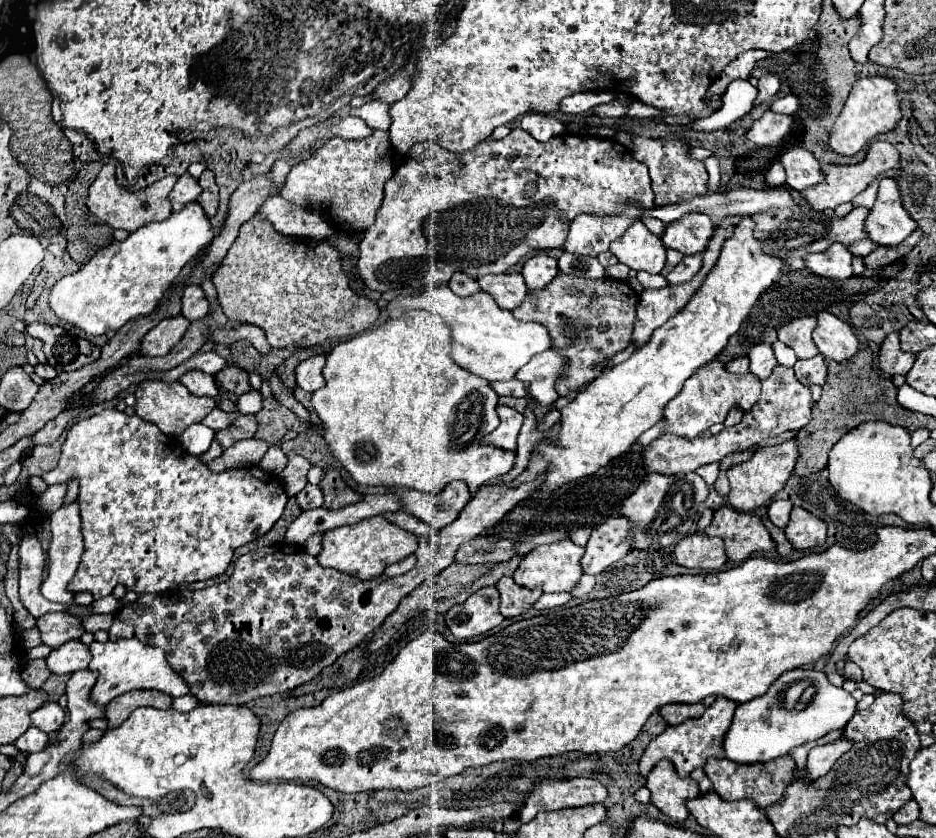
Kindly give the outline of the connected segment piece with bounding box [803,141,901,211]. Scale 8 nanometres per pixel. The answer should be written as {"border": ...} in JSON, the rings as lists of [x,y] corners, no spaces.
{"border":[[[875,141],[869,145],[869,151],[865,155],[865,159],[857,165],[821,165],[823,173],[825,173],[825,181],[817,183],[815,187],[809,187],[803,191],[803,197],[809,201],[809,205],[815,209],[815,211],[823,211],[827,207],[835,209],[837,205],[841,203],[847,203],[851,201],[855,195],[859,195],[875,177],[887,173],[889,169],[897,169],[901,165],[901,157],[899,157],[899,151],[887,143],[887,141]]]}

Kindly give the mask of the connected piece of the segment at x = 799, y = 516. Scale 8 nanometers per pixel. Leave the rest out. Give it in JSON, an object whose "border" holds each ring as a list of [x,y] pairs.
{"border":[[[795,507],[791,511],[789,525],[785,527],[785,535],[795,549],[807,551],[807,549],[813,549],[813,547],[819,547],[825,543],[827,525],[813,513],[809,513],[801,507]]]}

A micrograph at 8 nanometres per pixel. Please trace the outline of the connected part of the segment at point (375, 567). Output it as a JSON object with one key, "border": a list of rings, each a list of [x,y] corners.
{"border":[[[377,515],[373,519],[363,519],[355,525],[345,525],[345,527],[327,531],[323,535],[323,549],[317,555],[317,561],[321,567],[331,567],[341,573],[367,581],[367,579],[379,577],[387,565],[393,565],[405,559],[407,555],[415,553],[415,549],[417,549],[417,537],[389,523],[385,517]]]}

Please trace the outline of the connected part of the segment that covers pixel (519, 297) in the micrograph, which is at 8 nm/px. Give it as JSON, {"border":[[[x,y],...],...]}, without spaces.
{"border":[[[501,273],[501,275],[485,275],[477,279],[481,289],[487,291],[497,305],[503,309],[515,309],[527,295],[527,285],[521,273]]]}

